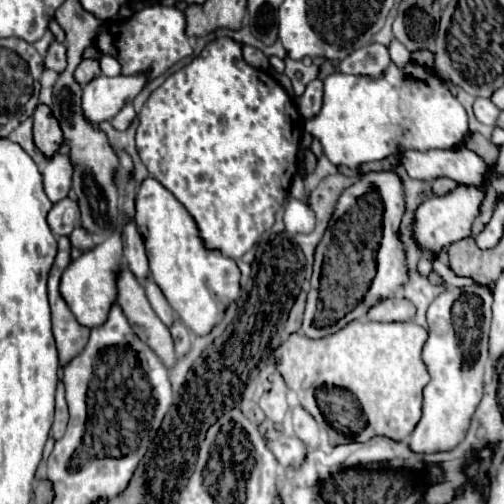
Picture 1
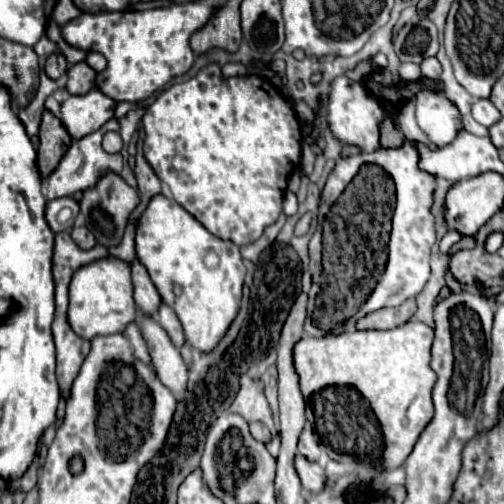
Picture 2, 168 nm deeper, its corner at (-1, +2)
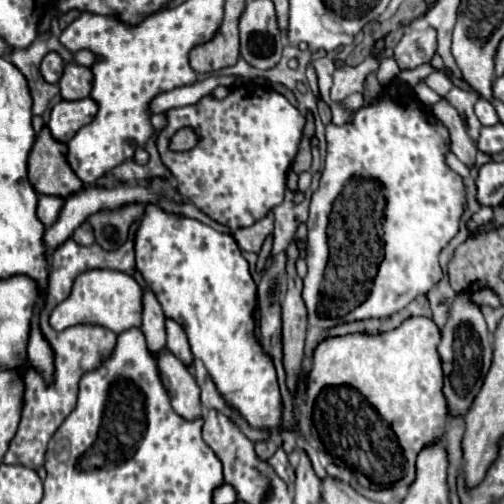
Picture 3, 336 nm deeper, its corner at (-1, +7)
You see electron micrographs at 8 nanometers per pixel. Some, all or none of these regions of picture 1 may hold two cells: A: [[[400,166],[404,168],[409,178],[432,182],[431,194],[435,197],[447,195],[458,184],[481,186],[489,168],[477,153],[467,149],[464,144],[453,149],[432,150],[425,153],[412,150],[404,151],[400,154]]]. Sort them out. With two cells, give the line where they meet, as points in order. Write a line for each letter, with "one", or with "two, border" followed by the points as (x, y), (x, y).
A: two, border (431, 181), (438, 176), (448, 176), (458, 183)

